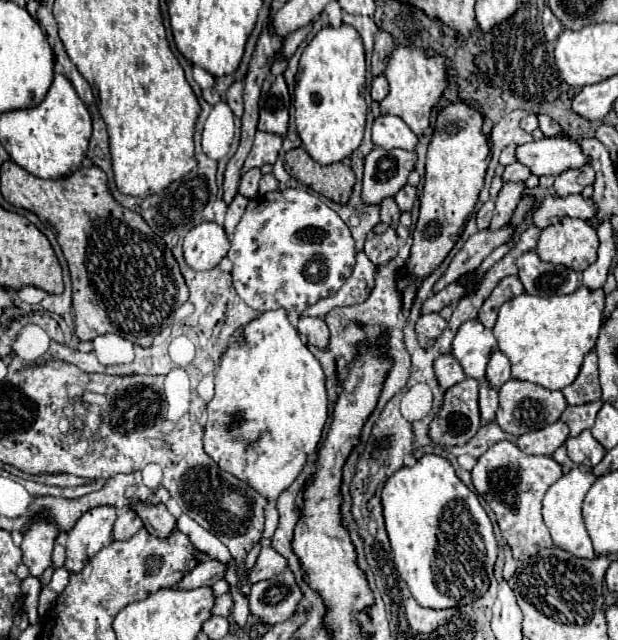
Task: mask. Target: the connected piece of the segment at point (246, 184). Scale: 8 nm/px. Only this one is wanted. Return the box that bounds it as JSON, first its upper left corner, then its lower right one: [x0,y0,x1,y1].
[239,168,261,198]

